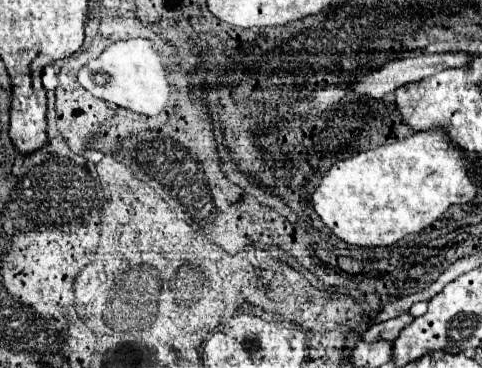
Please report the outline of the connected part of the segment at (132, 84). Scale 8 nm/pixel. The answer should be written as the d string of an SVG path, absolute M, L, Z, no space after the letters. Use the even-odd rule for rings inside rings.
M135 38L107 46L99 58L91 60L79 70L77 82L87 92L113 106L129 108L145 116L157 116L169 104L169 92L171 92L167 72L159 70L165 70L163 56L153 48L153 42L145 38Z

